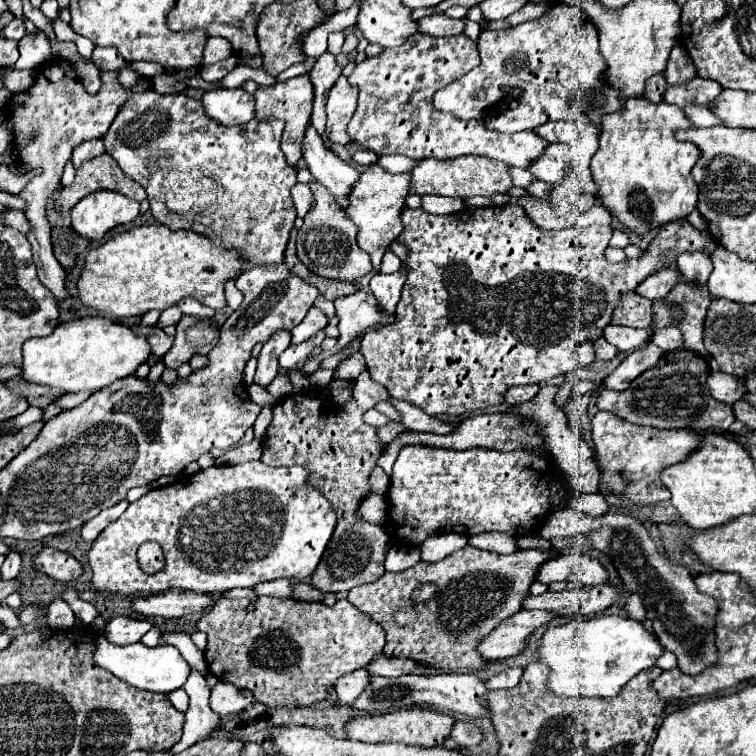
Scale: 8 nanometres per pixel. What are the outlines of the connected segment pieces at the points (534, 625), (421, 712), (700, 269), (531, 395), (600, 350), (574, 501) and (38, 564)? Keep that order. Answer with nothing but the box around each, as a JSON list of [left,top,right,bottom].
[[479,609,555,659],[345,709,455,747],[677,251,713,283],[505,385,539,405],[593,335,617,359],[570,493,609,517],[33,547,83,583]]

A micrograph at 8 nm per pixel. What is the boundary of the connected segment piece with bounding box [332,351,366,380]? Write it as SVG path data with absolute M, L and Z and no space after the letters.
M358 351L349 360L340 364L333 374L333 379L354 380L361 371L366 369L366 363L362 354Z

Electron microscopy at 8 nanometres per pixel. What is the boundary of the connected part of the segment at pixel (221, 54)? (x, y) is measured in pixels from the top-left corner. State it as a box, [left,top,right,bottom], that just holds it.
[203,37,233,65]

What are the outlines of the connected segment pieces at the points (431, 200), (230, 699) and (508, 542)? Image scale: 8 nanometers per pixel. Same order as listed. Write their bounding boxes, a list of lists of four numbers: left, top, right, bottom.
[[421,197,465,215],[209,681,253,717],[467,533,517,555]]

